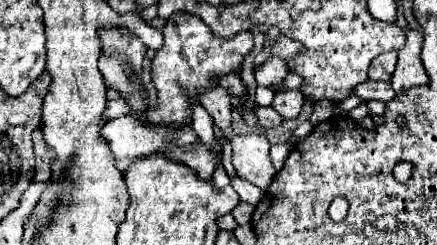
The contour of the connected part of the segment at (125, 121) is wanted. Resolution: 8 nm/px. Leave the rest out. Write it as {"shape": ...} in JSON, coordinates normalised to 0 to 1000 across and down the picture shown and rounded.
{"shape":[[[304,469],[268,478],[236,518],[236,559],[254,584],[254,616],[268,649],[304,649],[327,641],[346,616],[364,616],[387,576],[396,592],[442,584],[451,567],[437,510],[419,527],[382,527],[382,518],[341,518],[314,494]]]}

